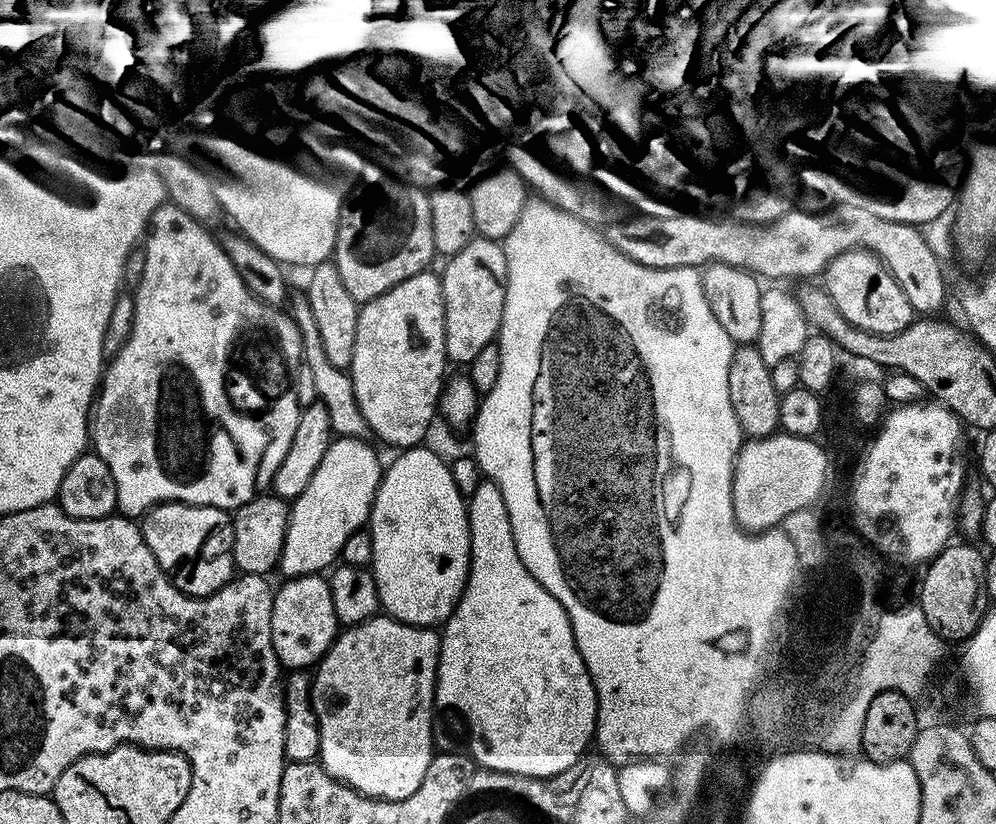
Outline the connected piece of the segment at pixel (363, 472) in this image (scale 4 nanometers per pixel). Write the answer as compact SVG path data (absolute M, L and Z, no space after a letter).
M341 436L333 439L326 454L322 454L322 462L318 462L318 470L314 470L314 478L310 478L310 486L306 486L306 490L302 490L302 494L297 500L291 501L283 557L339 557L342 546L346 546L346 538L350 538L350 534L361 531L369 523L372 515L372 503L380 485L382 463L380 464L375 450L367 442L368 440L364 438Z

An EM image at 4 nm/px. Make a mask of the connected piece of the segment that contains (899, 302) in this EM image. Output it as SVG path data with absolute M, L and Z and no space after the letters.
M854 248L838 254L829 262L822 280L838 310L842 310L849 322L862 331L892 336L914 320L914 309L900 289L898 281L883 261L871 251Z

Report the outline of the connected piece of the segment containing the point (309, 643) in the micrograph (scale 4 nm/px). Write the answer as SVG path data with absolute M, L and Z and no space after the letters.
M296 576L286 581L281 588L277 587L272 597L270 626L276 657L285 669L311 669L319 665L338 635L329 581L320 576Z

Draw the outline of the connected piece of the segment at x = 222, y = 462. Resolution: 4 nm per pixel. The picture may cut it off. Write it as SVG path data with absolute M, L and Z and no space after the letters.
M134 292L134 302L136 305L132 308L132 333L128 336L128 341L120 348L120 353L116 357L111 357L110 363L105 367L102 373L102 379L98 385L98 395L94 400L94 423L90 428L90 440L94 445L94 451L97 456L102 458L102 462L106 462L106 466L110 466L110 474L114 474L114 482L116 483L116 502L119 511L129 518L143 517L151 508L155 508L158 504L197 504L198 506L210 506L211 508L222 508L225 510L235 510L241 508L246 502L253 500L257 494L256 488L259 484L264 486L271 485L274 474L278 470L278 466L282 466L282 462L286 458L286 450L290 450L290 442L294 442L294 430L298 430L298 418L300 417L300 409L302 407L302 399L296 393L296 371L302 368L302 352L297 345L301 343L302 336L292 336L292 340L288 340L288 344L284 344L284 340L262 340L262 350L264 350L264 361L257 363L256 376L264 376L264 380L276 380L276 388L268 388L268 392L280 392L280 400L276 400L276 404L272 404L272 408L268 408L268 412L264 412L264 416L260 416L260 420L244 420L244 416L236 416L236 412L232 412L232 408L236 408L236 404L224 404L224 324L164 324L164 292Z

